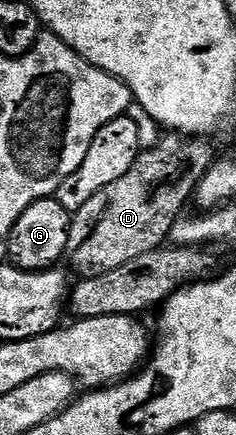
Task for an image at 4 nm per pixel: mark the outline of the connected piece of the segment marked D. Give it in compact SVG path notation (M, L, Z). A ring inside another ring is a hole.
M166 133L159 138L158 144L141 151L136 157L136 165L120 177L120 181L112 181L90 198L84 209L73 212L70 221L70 240L66 246L68 263L82 270L83 276L108 274L110 270L119 269L136 257L141 257L149 251L161 248L170 238L170 230L179 222L182 206L186 198L193 196L198 189L199 181L204 178L206 171L213 165L216 152L209 147L207 140L202 137L191 137L177 133Z

